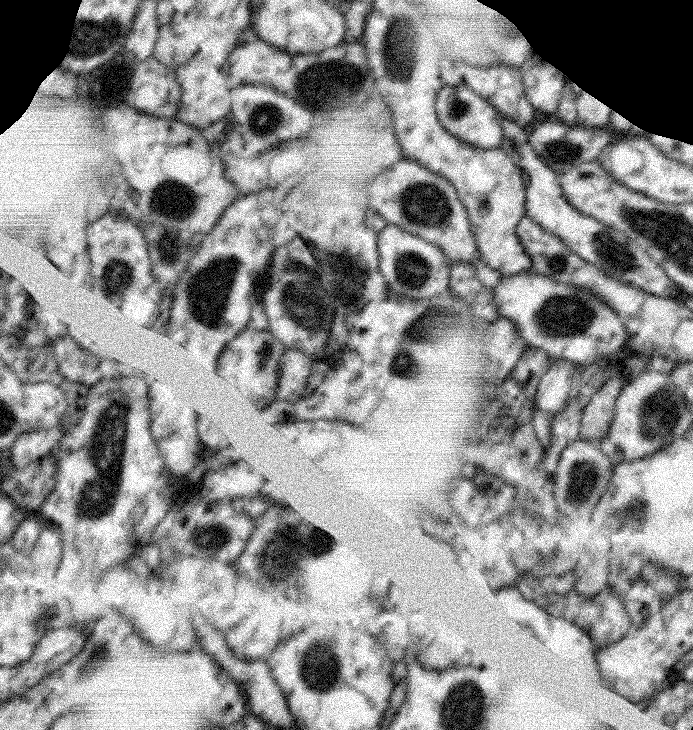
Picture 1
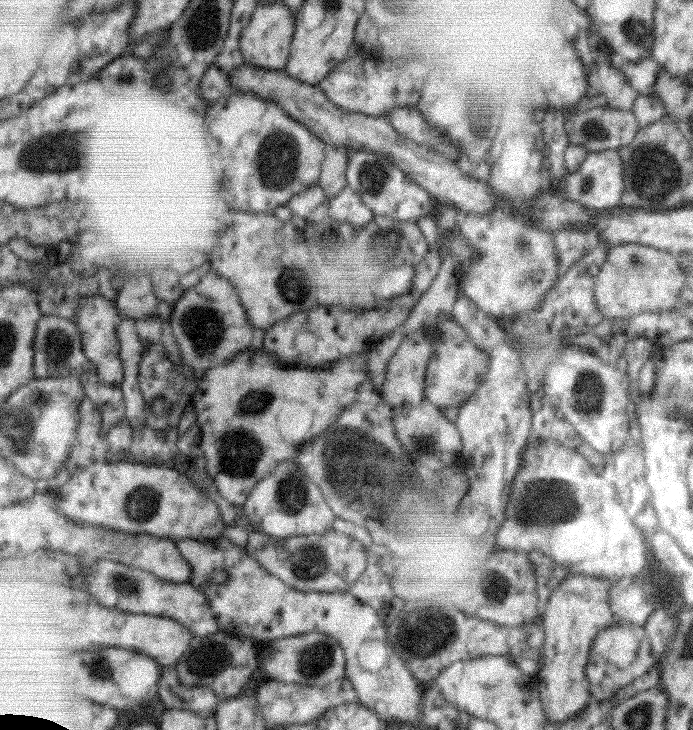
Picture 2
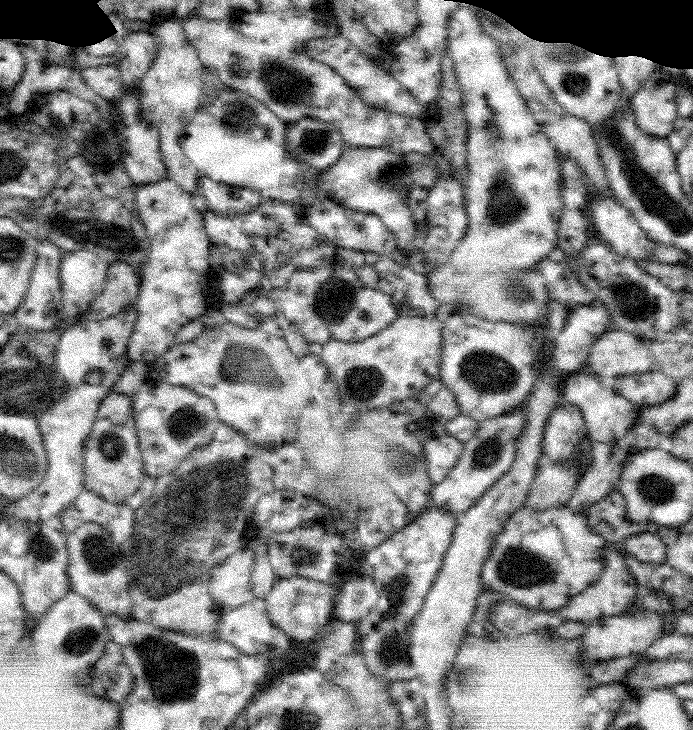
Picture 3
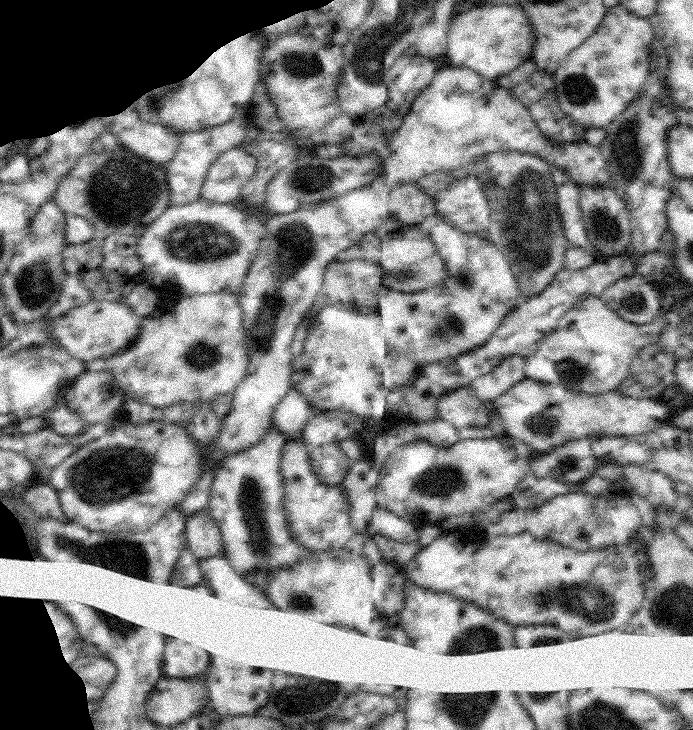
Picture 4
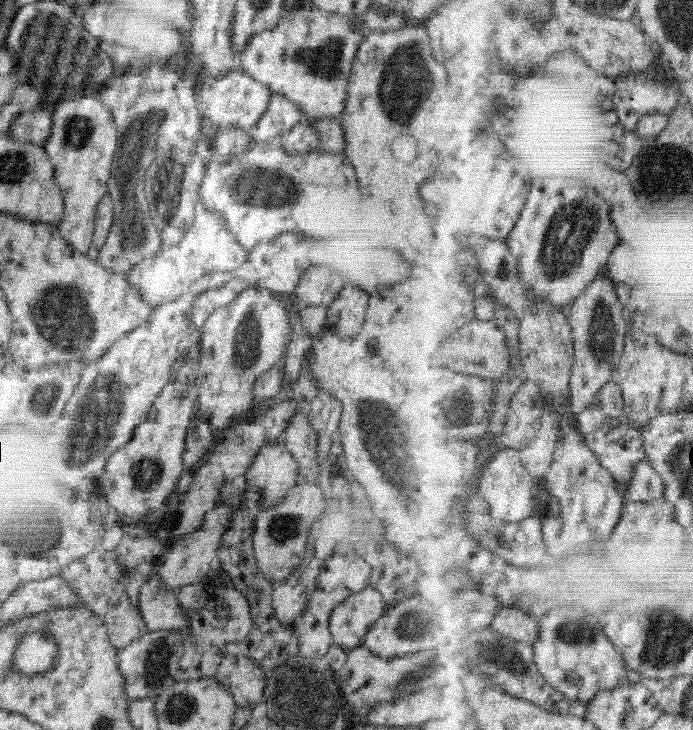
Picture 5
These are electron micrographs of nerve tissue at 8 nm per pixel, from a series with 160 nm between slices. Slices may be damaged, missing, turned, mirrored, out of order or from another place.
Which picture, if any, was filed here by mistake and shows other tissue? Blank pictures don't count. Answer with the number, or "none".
none

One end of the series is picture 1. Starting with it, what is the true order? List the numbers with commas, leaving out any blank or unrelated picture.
1, 2, 3, 4, 5

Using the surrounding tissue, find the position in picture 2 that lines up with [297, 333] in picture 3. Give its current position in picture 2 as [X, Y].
[236, 359]

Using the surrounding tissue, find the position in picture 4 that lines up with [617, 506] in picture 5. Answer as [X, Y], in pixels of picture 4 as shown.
[448, 82]

